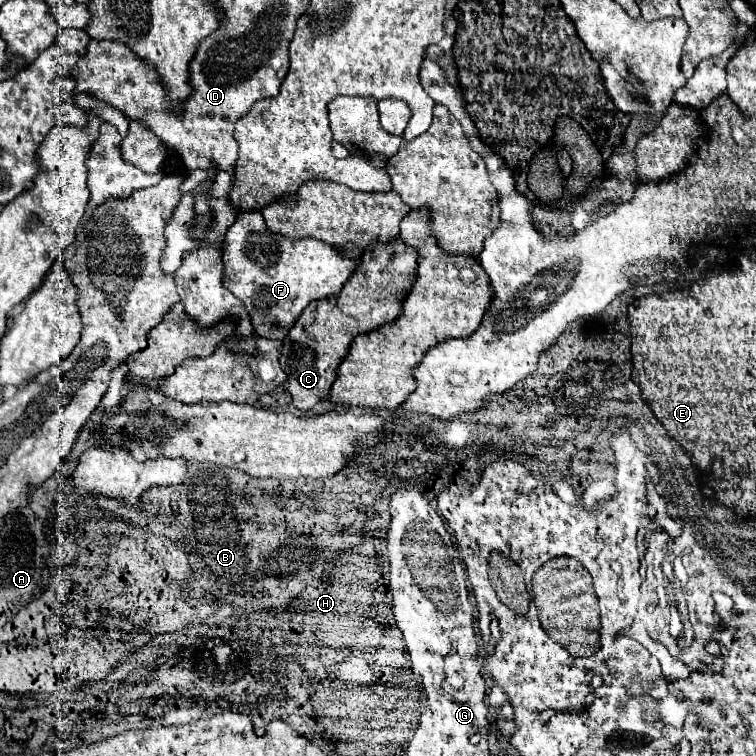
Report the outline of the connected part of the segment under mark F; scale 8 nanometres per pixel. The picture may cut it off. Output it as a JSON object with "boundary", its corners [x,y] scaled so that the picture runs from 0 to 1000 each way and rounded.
{"boundary":[[[319,278],[313,283],[311,296],[300,304],[295,320],[295,378],[306,384],[327,407],[335,434],[348,447],[377,447],[382,442],[388,426],[406,407],[411,397],[425,397],[430,392],[446,392],[454,376],[464,368],[472,341],[462,341],[462,336],[446,336],[433,320],[417,315],[377,315],[361,310],[345,286],[345,278]]]}

